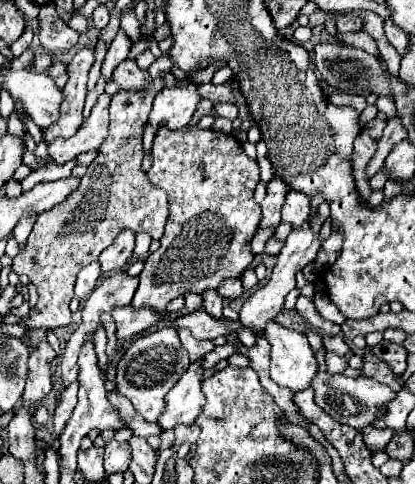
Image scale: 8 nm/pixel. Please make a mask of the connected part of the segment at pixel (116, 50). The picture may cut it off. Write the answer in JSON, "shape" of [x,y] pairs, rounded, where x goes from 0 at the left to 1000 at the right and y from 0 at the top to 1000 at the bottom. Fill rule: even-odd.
{"shape":[[[289,58],[284,70],[280,70],[280,79],[270,83],[270,91],[265,91],[260,107],[255,107],[251,132],[246,132],[246,153],[255,157],[255,165],[265,165],[270,145],[275,145],[294,124],[308,120],[313,99],[318,99],[318,83],[313,83],[313,74]]]}

